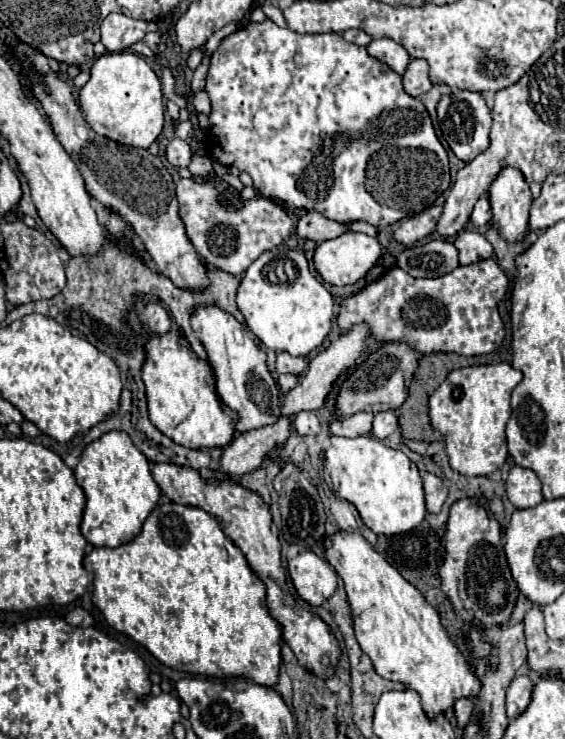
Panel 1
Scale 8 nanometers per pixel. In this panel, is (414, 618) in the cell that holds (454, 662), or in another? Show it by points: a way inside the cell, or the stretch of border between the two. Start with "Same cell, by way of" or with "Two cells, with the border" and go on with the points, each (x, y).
Same cell, by way of (424, 643)

